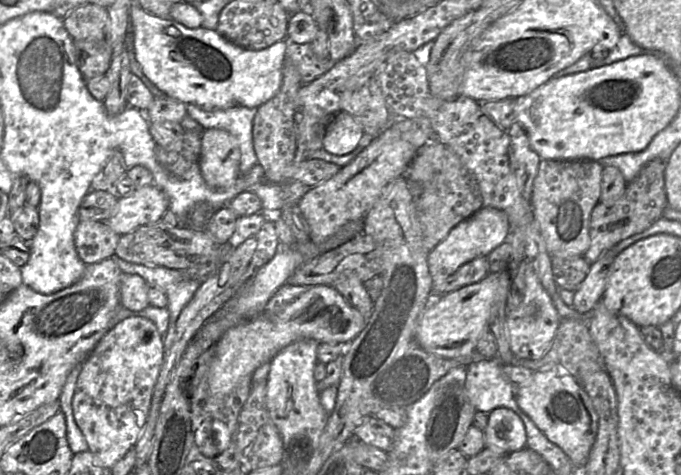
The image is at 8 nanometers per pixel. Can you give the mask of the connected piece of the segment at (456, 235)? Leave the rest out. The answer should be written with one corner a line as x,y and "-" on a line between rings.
482,207
456,225
427,255
429,272
433,282
431,300
441,296
437,291
441,291
441,285
460,266
477,257
487,257
494,248
509,240
510,231
506,213
492,207

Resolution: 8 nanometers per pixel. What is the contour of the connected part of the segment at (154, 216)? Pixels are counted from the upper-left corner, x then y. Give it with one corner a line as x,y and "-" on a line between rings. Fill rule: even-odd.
152,184
138,188
130,196
120,197
114,214
106,222
115,233
122,236
161,220
168,209
168,198

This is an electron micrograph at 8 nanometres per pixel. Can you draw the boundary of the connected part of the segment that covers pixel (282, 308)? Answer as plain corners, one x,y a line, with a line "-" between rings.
286,282
276,291
261,313
229,329
216,342
214,347
217,347
217,351
208,369
209,390
213,395
228,394
241,378
253,374
257,368
271,361
277,353
297,340
308,338
314,339
320,344
346,345
362,332
366,324
367,321
362,314
331,285
297,286

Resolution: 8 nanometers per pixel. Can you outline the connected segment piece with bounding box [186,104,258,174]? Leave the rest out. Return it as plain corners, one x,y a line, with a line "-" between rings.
187,104
186,114
198,122
204,130
224,129
235,136
241,151
240,171
249,173
258,164
253,146
253,119
257,108
233,106
227,109
206,110

